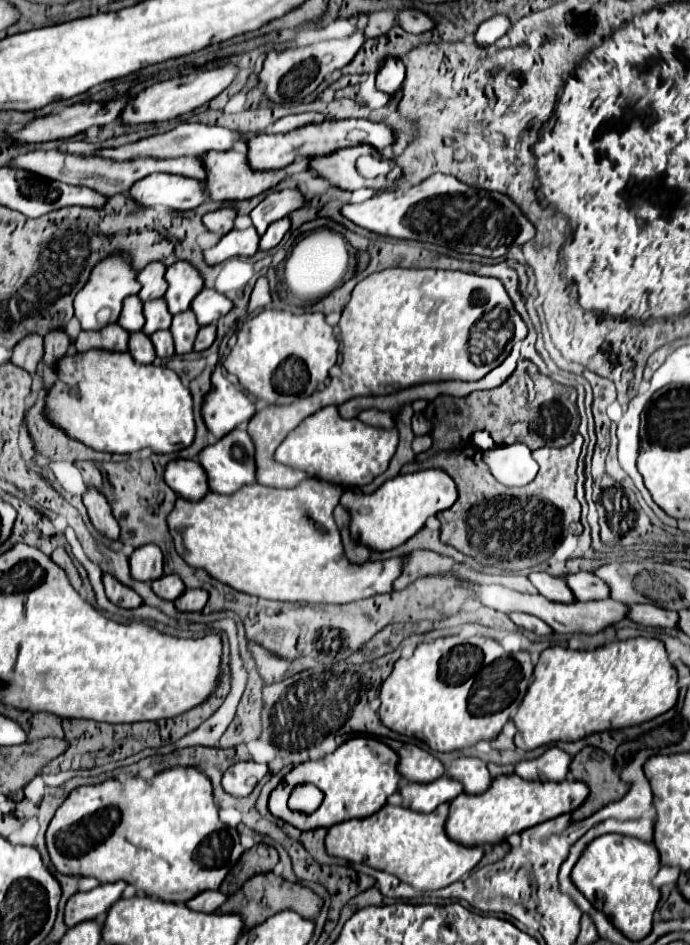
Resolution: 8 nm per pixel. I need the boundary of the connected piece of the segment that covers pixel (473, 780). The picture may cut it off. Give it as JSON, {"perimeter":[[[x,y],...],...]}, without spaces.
{"perimeter":[[[461,757],[455,759],[447,769],[445,775],[457,779],[463,785],[463,793],[483,793],[491,785],[491,775],[487,771],[487,763],[475,757]]]}

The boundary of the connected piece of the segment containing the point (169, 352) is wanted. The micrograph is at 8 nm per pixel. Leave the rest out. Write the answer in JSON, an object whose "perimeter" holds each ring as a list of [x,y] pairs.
{"perimeter":[[[155,331],[155,333],[151,335],[151,341],[153,341],[153,345],[155,345],[157,357],[167,359],[167,357],[173,357],[173,355],[175,355],[171,331]]]}

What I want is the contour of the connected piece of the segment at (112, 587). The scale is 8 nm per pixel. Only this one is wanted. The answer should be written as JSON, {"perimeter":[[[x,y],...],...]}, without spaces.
{"perimeter":[[[103,575],[103,585],[105,585],[105,595],[107,595],[107,599],[109,599],[111,603],[115,603],[117,607],[137,609],[137,607],[143,603],[141,597],[139,597],[133,589],[121,585],[121,583],[119,583],[117,579],[113,579],[111,575]]]}

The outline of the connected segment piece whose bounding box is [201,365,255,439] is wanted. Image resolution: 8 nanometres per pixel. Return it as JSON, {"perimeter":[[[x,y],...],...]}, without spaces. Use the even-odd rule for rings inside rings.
{"perimeter":[[[217,365],[211,375],[211,389],[203,397],[201,405],[201,415],[209,433],[215,439],[221,439],[237,425],[247,423],[253,417],[253,413],[255,413],[253,399],[237,385],[233,385],[223,375],[221,365]]]}

